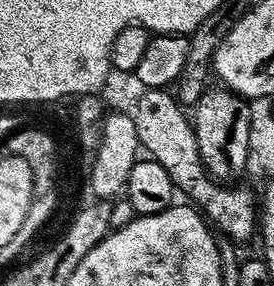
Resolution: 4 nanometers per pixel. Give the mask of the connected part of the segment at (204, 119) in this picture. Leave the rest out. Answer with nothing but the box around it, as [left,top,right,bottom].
[192,87,249,183]

